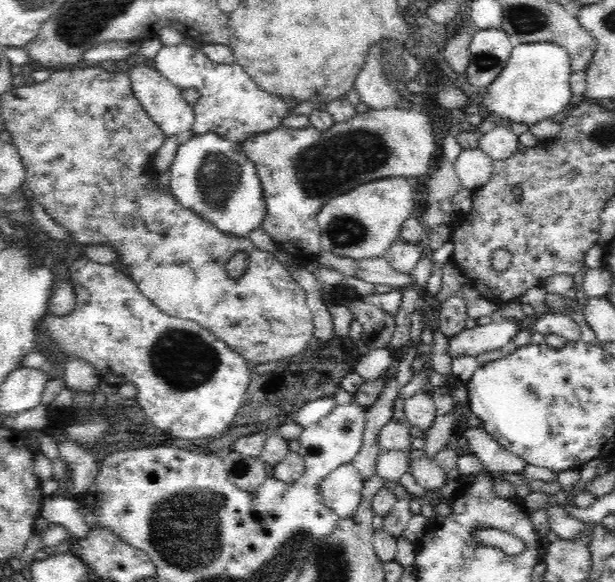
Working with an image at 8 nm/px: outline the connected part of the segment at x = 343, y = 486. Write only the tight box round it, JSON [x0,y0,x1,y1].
[320,464,364,519]

